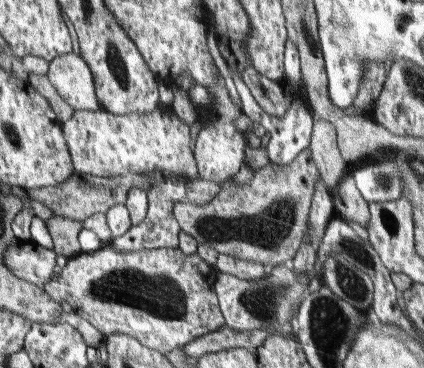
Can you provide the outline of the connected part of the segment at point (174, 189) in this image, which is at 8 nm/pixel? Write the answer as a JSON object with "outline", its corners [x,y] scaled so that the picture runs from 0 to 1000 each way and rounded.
{"outline":[[[420,476],[394,478],[389,492],[363,500],[349,516],[349,576],[340,598],[321,614],[309,614],[292,639],[269,649],[262,663],[281,685],[328,685],[330,679],[363,679],[368,674],[420,674],[422,603],[410,587],[410,552],[441,543],[436,495]]]}

